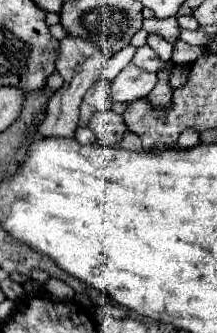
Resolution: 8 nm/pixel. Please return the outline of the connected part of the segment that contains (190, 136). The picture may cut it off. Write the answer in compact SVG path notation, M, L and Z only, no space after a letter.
M185 129L177 141L181 147L195 147L201 143L201 135L197 129Z

